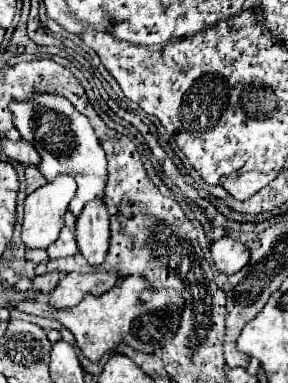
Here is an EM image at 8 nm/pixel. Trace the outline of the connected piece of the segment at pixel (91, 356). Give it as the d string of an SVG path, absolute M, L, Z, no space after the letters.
M130 275L120 279L108 293L100 297L88 295L80 305L70 309L52 309L48 305L36 305L36 301L16 301L16 309L24 313L36 313L46 319L60 321L76 337L76 345L86 355L88 361L98 363L106 351L116 349L118 345L130 345L136 351L152 353L160 349L174 337L180 323L180 309L184 307L182 297L174 289L152 289L146 279Z

